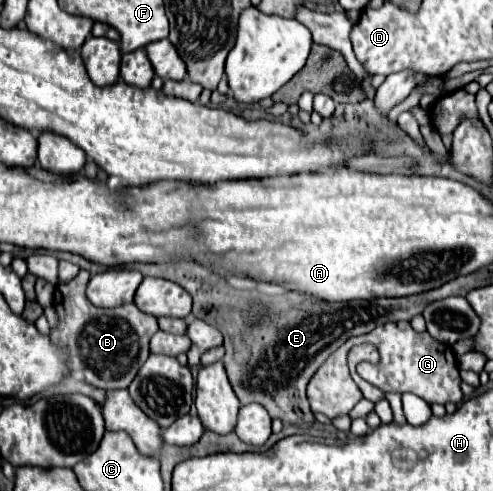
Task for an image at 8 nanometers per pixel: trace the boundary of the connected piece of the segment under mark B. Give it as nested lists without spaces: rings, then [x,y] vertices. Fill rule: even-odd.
[[[80,270],[76,278],[56,286],[54,308],[58,324],[50,330],[50,338],[52,342],[68,346],[68,366],[72,374],[82,376],[88,384],[102,390],[128,388],[148,358],[148,342],[158,330],[158,322],[154,316],[138,310],[136,304],[122,304],[118,308],[92,306],[82,292],[82,274],[90,272]]]

